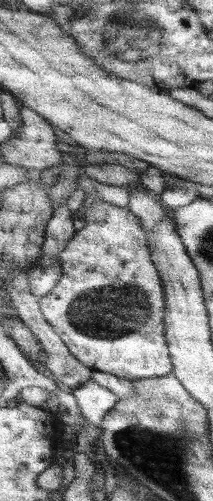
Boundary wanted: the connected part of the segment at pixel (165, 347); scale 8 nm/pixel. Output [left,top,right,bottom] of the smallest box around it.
[40,194,174,381]

